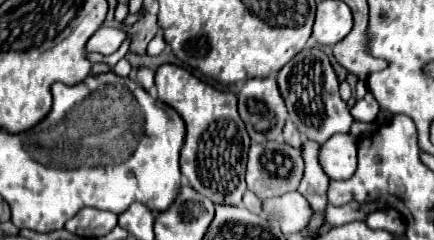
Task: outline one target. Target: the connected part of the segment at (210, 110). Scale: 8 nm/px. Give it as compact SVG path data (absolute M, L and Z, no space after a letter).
M164 64L156 70L156 90L158 100L172 106L186 124L186 138L180 150L180 170L188 186L214 204L240 206L246 192L244 170L250 136L238 116L236 96L232 92L220 92L212 88L174 64Z

